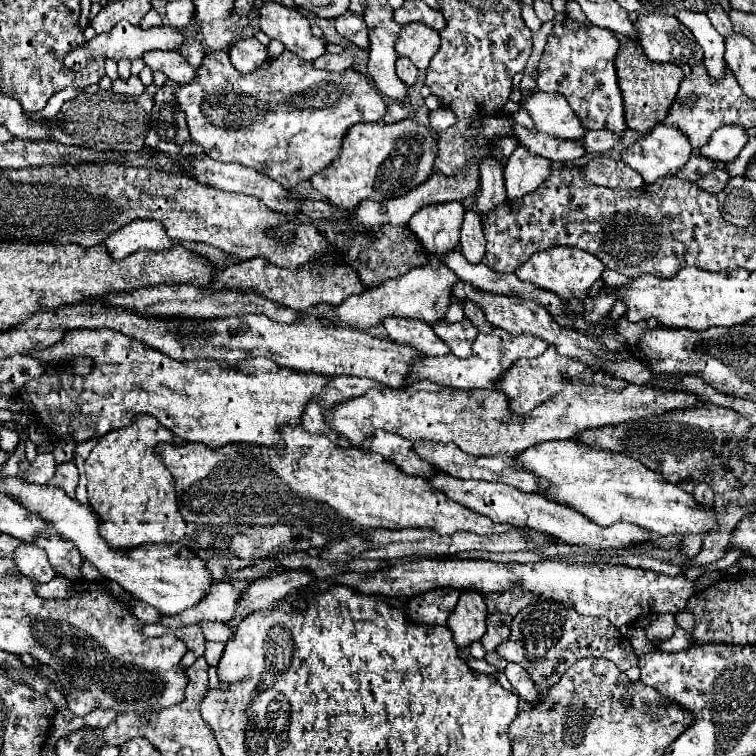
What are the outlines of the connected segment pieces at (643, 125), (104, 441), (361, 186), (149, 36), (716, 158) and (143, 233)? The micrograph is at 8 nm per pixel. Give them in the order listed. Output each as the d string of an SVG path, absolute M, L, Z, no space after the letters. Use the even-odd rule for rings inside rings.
M617 36L619 50L615 54L615 70L617 70L617 82L623 96L623 108L625 108L625 122L627 128L647 134L657 124L661 124L677 96L679 84L683 80L681 66L675 64L655 64L643 56L641 44L635 40L627 40L625 36Z
M139 416L131 426L99 438L85 460L89 504L101 520L101 538L115 550L131 550L147 542L175 544L186 538L187 524L175 502L175 480L155 454L159 442L173 442L173 434L153 416Z
M411 118L395 124L359 122L347 130L339 156L319 174L315 174L311 184L333 206L351 212L363 200L385 202L389 198L403 196L423 184L433 174L435 152L437 140L433 132Z
M123 20L123 22L115 24L115 28L111 32L97 34L83 48L77 48L77 50L69 52L65 56L65 64L69 68L83 68L89 62L89 58L99 58L99 56L103 56L103 58L115 58L115 60L121 60L121 58L133 60L133 58L141 58L149 50L179 50L183 44L185 44L185 34L181 34L179 30L175 30L171 26L161 24L161 26L151 26L151 28L143 30L143 28L133 26L127 20Z
M719 128L719 132L713 132L711 140L697 150L697 154L713 162L731 162L739 156L745 144L747 134L743 128Z
M133 220L119 228L117 232L109 234L103 244L115 260L125 258L139 248L155 252L171 248L169 236L165 234L163 226L155 220Z

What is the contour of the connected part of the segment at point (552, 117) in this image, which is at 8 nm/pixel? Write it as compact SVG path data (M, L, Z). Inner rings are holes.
M533 92L527 100L523 98L519 106L529 112L537 132L561 140L579 140L579 136L585 132L583 124L579 124L579 118L571 112L567 100L563 100L559 94Z

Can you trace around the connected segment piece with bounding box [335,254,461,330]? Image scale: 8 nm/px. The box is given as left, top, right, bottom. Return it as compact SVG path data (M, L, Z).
M431 254L429 262L425 266L415 266L411 268L405 276L387 280L375 288L365 290L363 294L349 296L343 304L335 308L335 314L341 322L349 322L357 330L369 330L371 326L383 322L387 316L399 316L399 318L417 318L427 324L433 324L441 320L451 304L453 296L453 286L461 278L443 264L441 254Z

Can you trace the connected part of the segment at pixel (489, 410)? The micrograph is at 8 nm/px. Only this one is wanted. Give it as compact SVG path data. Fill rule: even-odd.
M419 380L403 390L369 390L363 396L335 404L323 412L325 424L345 434L355 446L361 446L367 436L373 436L377 428L403 436L405 440L419 442L443 442L457 444L471 456L495 456L495 454L519 454L535 444L547 440L569 440L587 428L599 428L605 424L619 424L629 420L663 414L675 408L691 408L699 402L697 396L673 390L659 390L653 386L627 384L623 390L611 390L603 386L567 386L557 396L545 400L533 412L517 416L507 410L507 398L495 390L457 390L441 386L431 380Z

